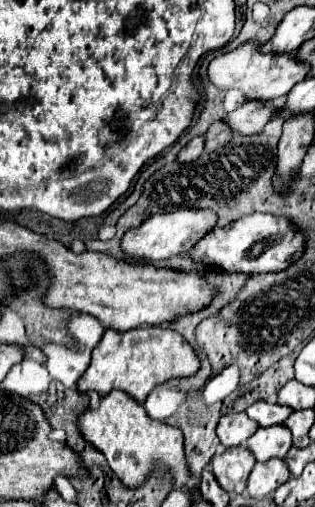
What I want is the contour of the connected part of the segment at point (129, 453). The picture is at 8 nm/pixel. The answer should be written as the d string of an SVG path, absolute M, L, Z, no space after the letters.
M111 390L109 394L105 394L99 402L99 408L87 408L79 414L77 418L77 428L81 432L81 436L85 438L85 442L89 442L95 450L99 450L105 458L107 458L107 464L109 468L117 474L117 478L121 482L125 482L125 486L139 486L141 482L145 482L145 476L153 470L155 464L167 464L173 472L173 478L175 480L175 486L177 488L183 488L185 482L191 478L189 470L187 470L187 462L185 462L185 452L183 452L183 434L181 430L173 428L173 426L167 426L163 422L155 422L151 420L145 410L129 396L125 394L123 390Z

